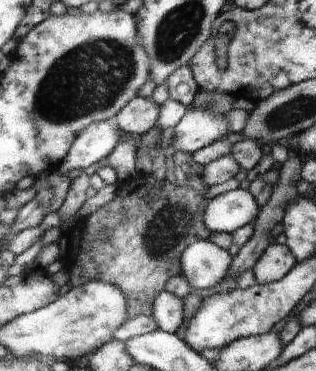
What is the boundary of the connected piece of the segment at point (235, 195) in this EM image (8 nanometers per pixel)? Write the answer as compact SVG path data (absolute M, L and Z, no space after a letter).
M237 188L209 201L204 213L204 225L211 234L232 234L240 227L253 223L260 213L260 208L249 190Z

